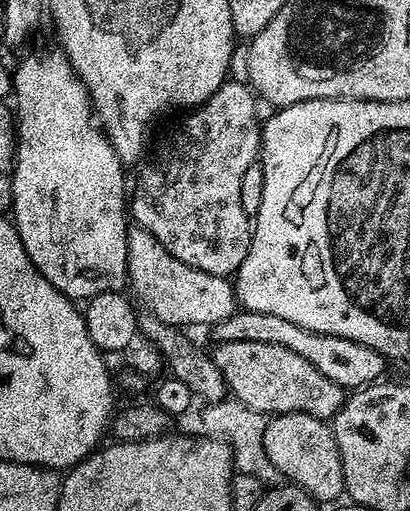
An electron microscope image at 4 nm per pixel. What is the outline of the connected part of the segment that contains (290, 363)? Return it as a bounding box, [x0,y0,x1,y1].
[213,340,345,419]

